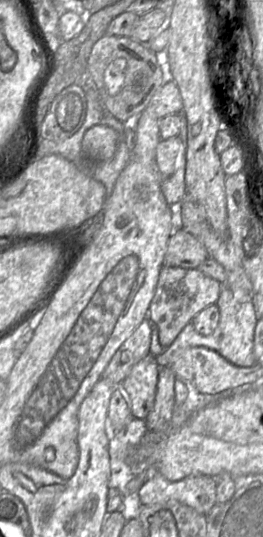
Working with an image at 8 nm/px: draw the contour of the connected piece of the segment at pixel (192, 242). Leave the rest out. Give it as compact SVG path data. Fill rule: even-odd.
M184 229L174 230L168 241L163 265L197 268L208 257L204 245L192 234Z

